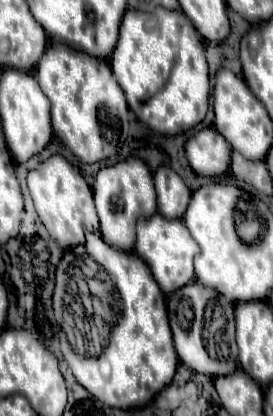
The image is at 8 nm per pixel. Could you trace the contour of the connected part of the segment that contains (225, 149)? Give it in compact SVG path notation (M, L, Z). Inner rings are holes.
M204 128L186 142L190 168L198 176L222 176L230 166L230 146L214 128Z

